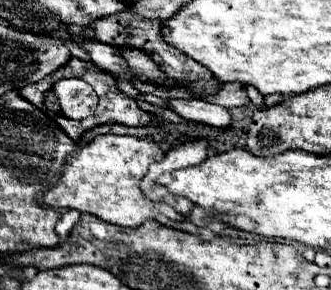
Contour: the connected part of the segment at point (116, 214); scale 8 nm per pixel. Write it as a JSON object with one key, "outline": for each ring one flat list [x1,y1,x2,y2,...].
{"outline":[[111,133,97,135,65,163,59,183,45,191,43,203,53,209,77,209,81,213,95,215,105,223,123,227,139,227,143,221,155,219,157,215,183,221,183,217,167,203,153,203,139,189,141,177,147,173,149,163,159,159,163,159,163,151,143,139]]}

